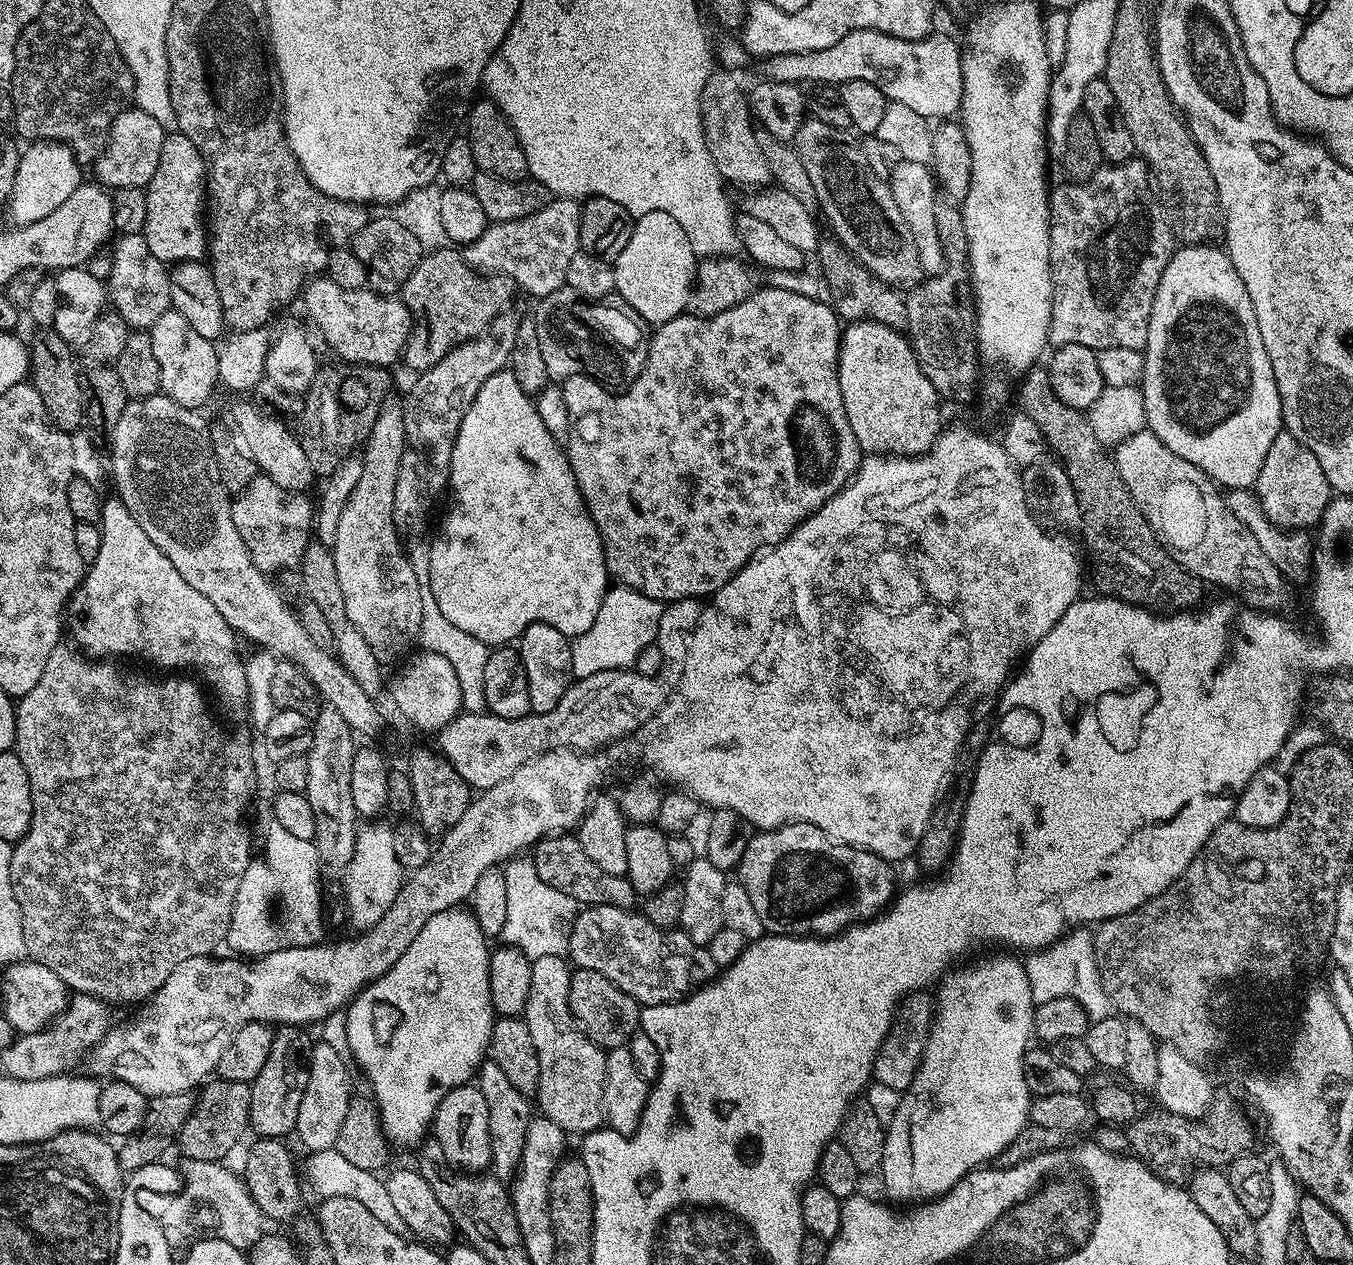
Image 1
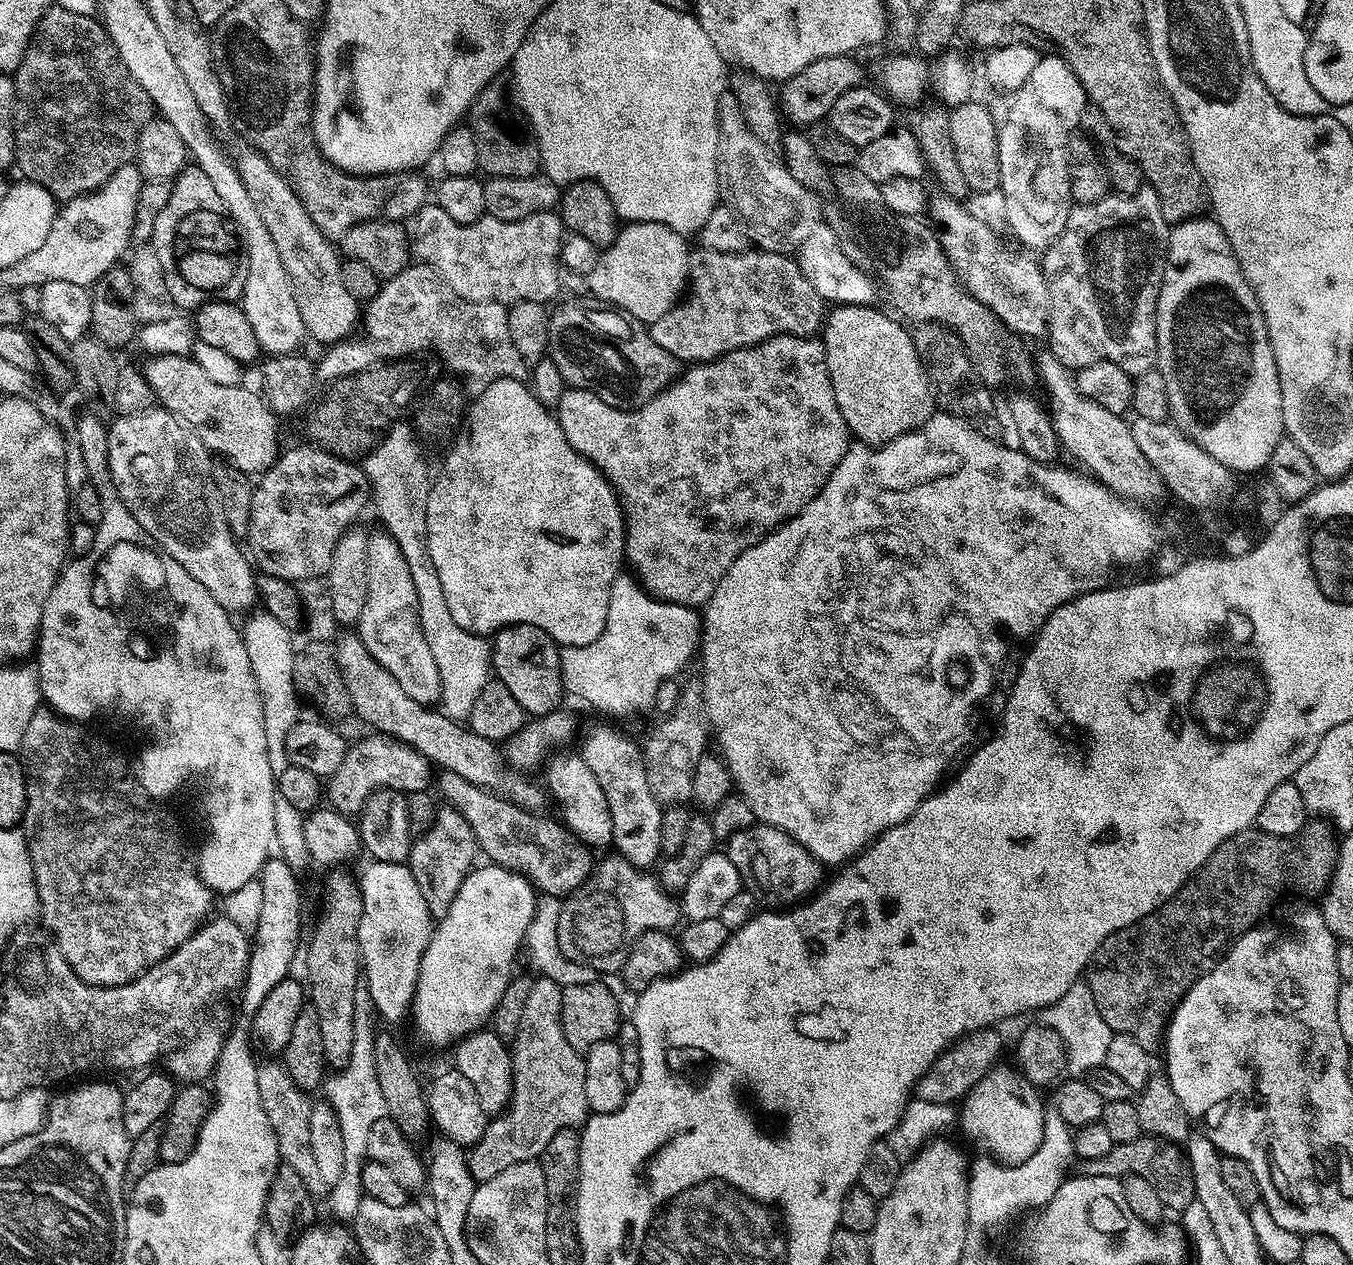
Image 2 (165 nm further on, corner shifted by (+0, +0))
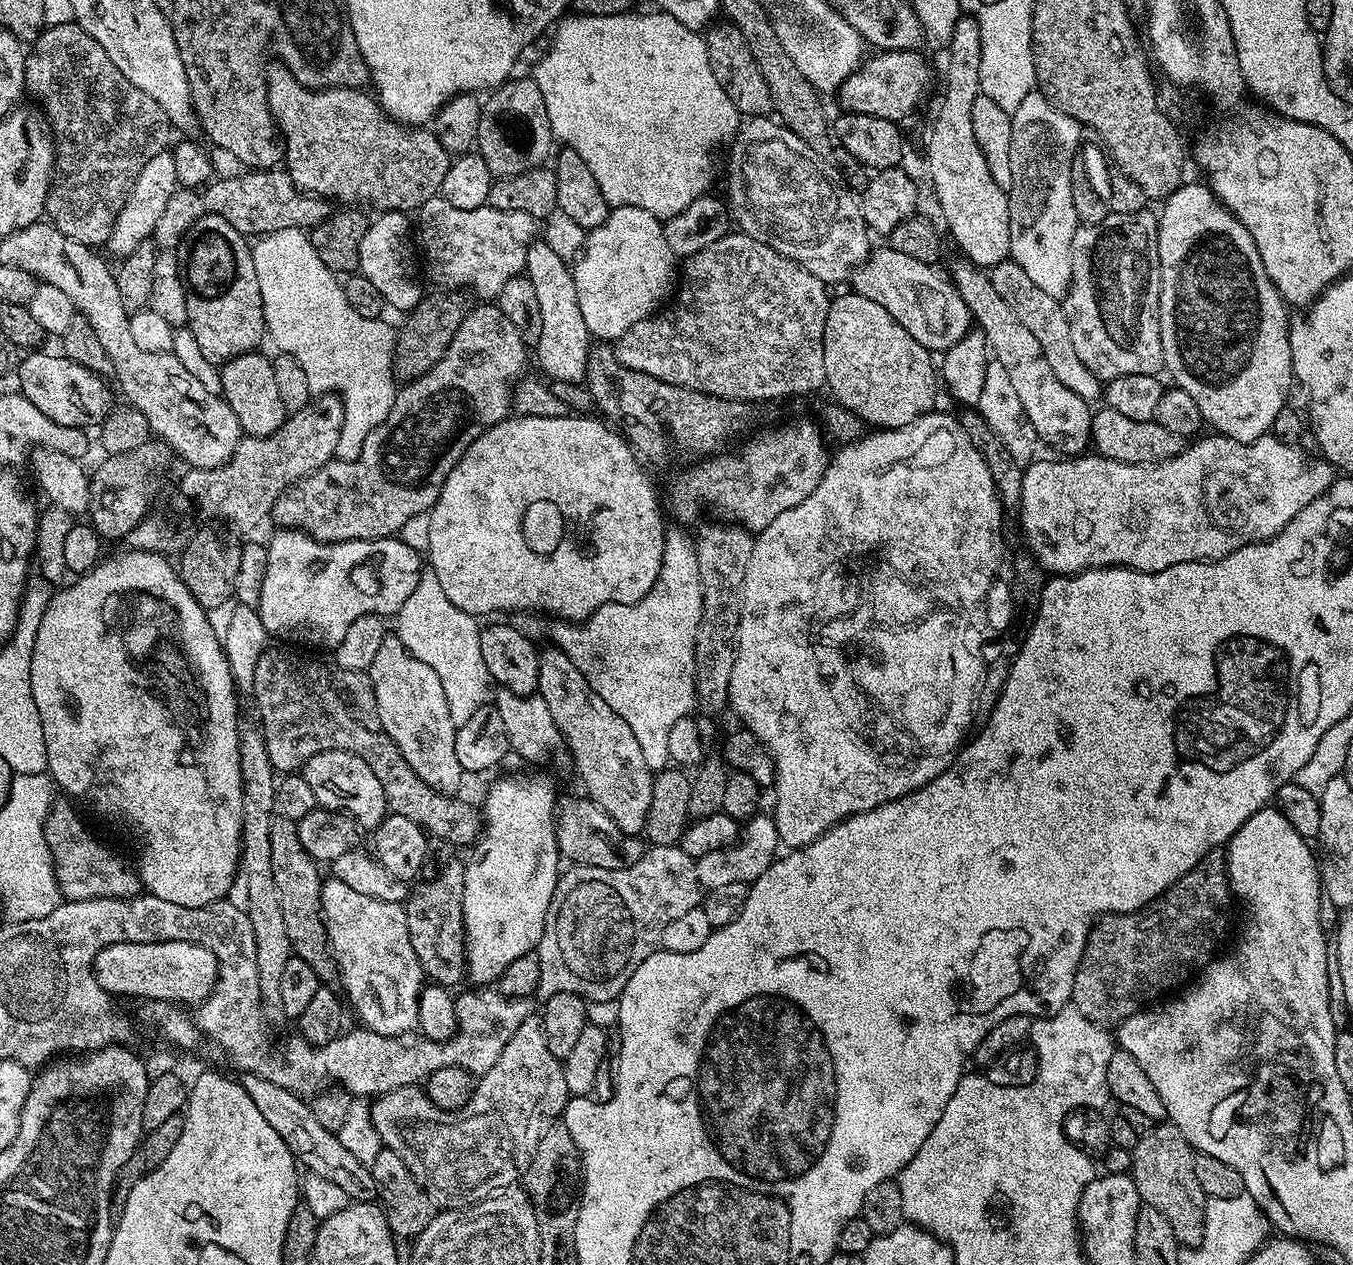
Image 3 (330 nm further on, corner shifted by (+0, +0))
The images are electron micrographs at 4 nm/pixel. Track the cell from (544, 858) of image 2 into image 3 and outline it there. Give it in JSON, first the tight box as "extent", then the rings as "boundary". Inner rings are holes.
{"extent":[250,647,482,846],"boundary":[[[266,647],[250,676],[252,692],[256,695],[256,708],[260,711],[258,724],[264,733],[266,754],[273,769],[280,774],[295,773],[303,769],[304,763],[314,758],[314,754],[322,754],[322,750],[346,750],[362,758],[362,762],[366,762],[366,766],[374,770],[378,783],[382,785],[382,794],[392,812],[402,814],[402,818],[410,818],[410,822],[423,828],[429,837],[437,836],[453,846],[475,845],[482,831],[481,809],[477,805],[475,808],[474,805],[467,804],[464,800],[455,800],[455,795],[436,792],[429,784],[422,782],[422,778],[418,778],[418,774],[410,770],[406,758],[390,737],[384,735],[383,731],[366,730],[353,716],[348,715],[343,700],[334,694],[329,669],[324,669],[318,661],[311,660],[308,656],[299,656],[298,653],[291,652],[291,647],[278,647],[282,648]]]}

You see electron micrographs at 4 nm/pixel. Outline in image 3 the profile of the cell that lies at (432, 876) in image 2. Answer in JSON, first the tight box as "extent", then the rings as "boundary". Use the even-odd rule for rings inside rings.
{"extent":[404,858,466,986],"boundary":[[[453,858],[439,869],[437,876],[421,879],[409,891],[404,909],[410,943],[431,983],[453,986],[466,976],[464,947],[464,864]]]}

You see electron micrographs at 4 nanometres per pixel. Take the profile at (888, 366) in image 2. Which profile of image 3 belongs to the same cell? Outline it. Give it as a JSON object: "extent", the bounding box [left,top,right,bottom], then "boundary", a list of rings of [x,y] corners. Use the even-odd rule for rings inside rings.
{"extent":[824,290,938,429],"boundary":[[[848,290],[845,296],[840,296],[837,300],[835,297],[828,305],[828,317],[826,318],[826,330],[824,331],[824,357],[826,358],[826,384],[829,389],[832,387],[832,392],[836,395],[835,403],[839,407],[850,410],[858,419],[863,420],[865,425],[871,426],[873,429],[901,428],[937,407],[936,384],[938,388],[938,371],[934,366],[930,366],[930,352],[928,349],[921,346],[914,338],[910,338],[910,334],[906,330],[902,330],[902,326],[898,326],[898,322],[894,322],[894,318],[890,318],[890,314],[886,314],[886,310],[882,310],[882,306],[878,306],[878,302],[870,302],[870,298],[859,296],[854,290]]]}

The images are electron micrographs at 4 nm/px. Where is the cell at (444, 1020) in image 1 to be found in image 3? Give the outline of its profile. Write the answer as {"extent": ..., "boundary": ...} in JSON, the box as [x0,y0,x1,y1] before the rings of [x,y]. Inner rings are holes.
{"extent":[464,770,562,986],"boundary":[[[532,770],[532,773],[529,774],[529,776],[514,776],[512,778],[508,778],[506,780],[500,780],[497,782],[496,785],[493,786],[492,789],[488,792],[488,797],[485,798],[484,804],[482,803],[482,831],[474,845],[474,847],[471,849],[472,857],[469,858],[469,860],[466,860],[466,863],[464,864],[464,947],[466,949],[466,976],[467,979],[470,981],[473,980],[473,985],[476,986],[492,986],[497,983],[497,980],[500,979],[500,975],[503,973],[504,970],[516,958],[520,958],[524,954],[530,954],[531,952],[535,952],[537,948],[540,946],[540,939],[542,938],[542,934],[544,933],[544,927],[546,926],[546,914],[550,910],[550,902],[554,898],[554,890],[556,889],[556,882],[560,879],[562,875],[562,867],[560,868],[560,864],[562,865],[562,857],[560,855],[560,851],[558,850],[558,842],[556,841],[556,814],[558,811],[558,795],[556,796],[556,784],[554,781],[551,780],[550,777],[547,776],[544,772],[536,772],[540,770]]]}

